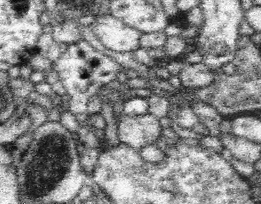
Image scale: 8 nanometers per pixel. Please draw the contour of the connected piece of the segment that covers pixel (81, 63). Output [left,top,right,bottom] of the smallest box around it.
[54,37,124,118]

